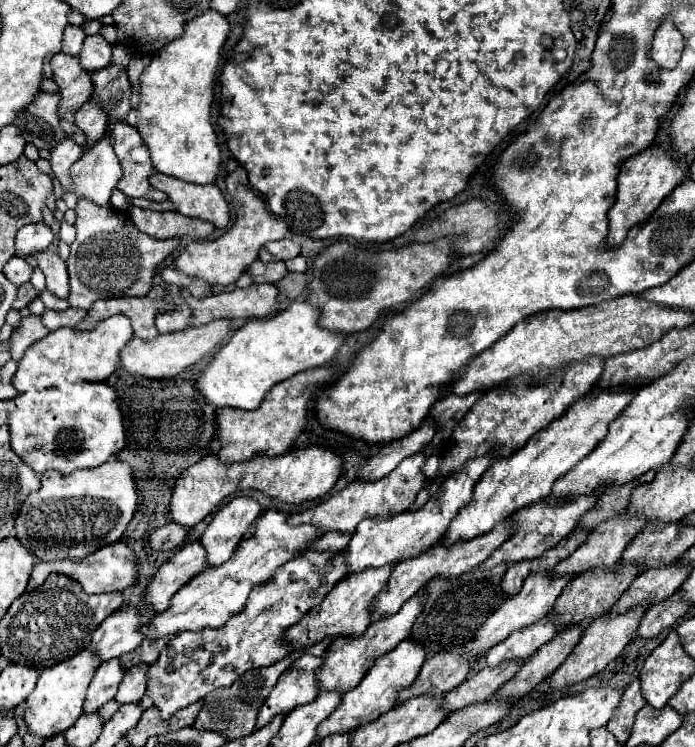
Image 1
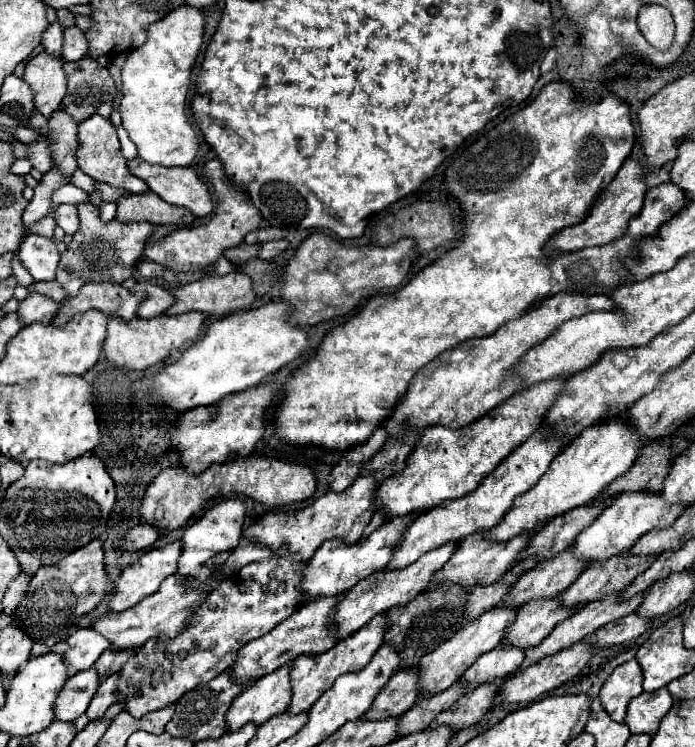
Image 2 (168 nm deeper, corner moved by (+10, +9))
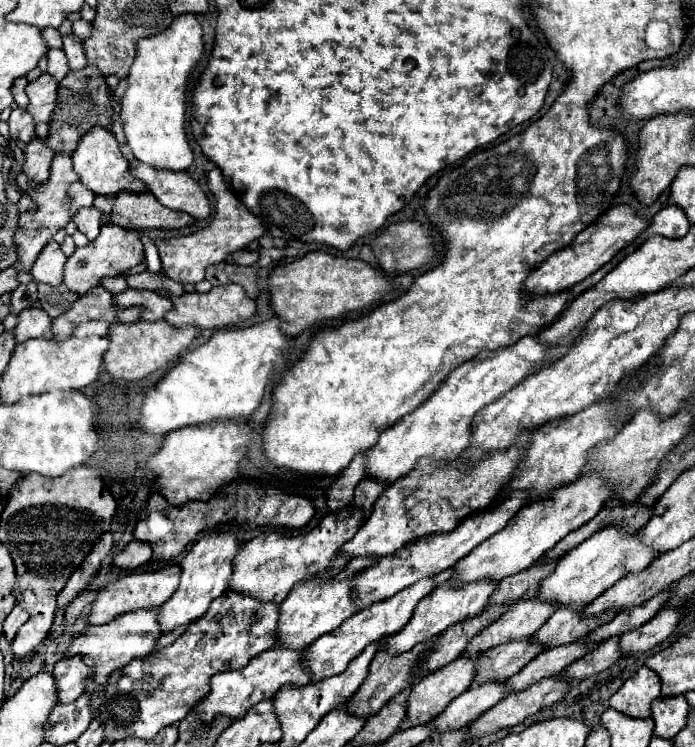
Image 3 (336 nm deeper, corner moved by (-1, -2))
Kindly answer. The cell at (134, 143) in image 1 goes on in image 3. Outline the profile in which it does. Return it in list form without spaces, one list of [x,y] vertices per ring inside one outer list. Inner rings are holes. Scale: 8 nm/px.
[[[96,126],[82,136],[76,150],[72,152],[72,162],[74,162],[74,172],[80,176],[80,182],[88,190],[92,190],[94,194],[116,194],[122,188],[130,188],[132,192],[144,192],[146,190],[146,184],[136,180],[130,174],[128,160],[120,154],[120,148],[118,148],[114,134],[102,126]]]

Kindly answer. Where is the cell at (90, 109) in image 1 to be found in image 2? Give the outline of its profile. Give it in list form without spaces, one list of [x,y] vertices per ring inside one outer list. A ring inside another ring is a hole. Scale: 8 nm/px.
[[[57,109],[51,119],[49,119],[51,135],[49,141],[53,145],[53,159],[55,165],[61,165],[65,173],[73,173],[77,169],[77,147],[79,147],[79,137],[77,137],[77,127],[79,121],[73,119],[65,109]]]

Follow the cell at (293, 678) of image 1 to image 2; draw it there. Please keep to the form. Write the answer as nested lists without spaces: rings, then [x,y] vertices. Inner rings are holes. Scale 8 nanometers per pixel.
[[[291,663],[273,671],[269,677],[257,679],[229,709],[229,731],[241,729],[245,723],[253,721],[257,725],[265,723],[277,713],[283,713],[291,701]]]

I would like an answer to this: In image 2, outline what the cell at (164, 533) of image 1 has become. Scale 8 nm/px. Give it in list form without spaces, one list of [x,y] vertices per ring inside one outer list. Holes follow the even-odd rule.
[[[141,523],[137,527],[133,527],[121,541],[121,549],[127,549],[127,551],[139,551],[139,549],[147,549],[151,545],[155,545],[155,541],[159,539],[161,535],[161,529],[157,529],[155,525],[149,525],[149,523]]]

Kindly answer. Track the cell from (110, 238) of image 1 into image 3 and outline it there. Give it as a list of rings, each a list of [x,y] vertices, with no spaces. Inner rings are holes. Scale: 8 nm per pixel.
[[[114,224],[102,226],[100,236],[96,240],[88,242],[84,248],[76,248],[76,252],[66,260],[66,264],[64,264],[64,284],[72,292],[78,292],[82,296],[90,288],[98,286],[102,278],[120,276],[128,268],[140,264],[142,260],[144,260],[144,250],[142,250],[138,230],[126,230],[126,228],[120,228],[120,226],[114,226]]]

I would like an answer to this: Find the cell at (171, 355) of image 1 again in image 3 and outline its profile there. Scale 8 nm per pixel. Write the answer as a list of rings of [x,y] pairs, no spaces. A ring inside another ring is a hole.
[[[138,320],[130,324],[116,322],[108,328],[108,338],[110,346],[104,352],[104,366],[110,376],[122,378],[122,380],[142,380],[148,374],[152,374],[158,368],[166,368],[172,364],[196,338],[198,330],[192,326],[184,328],[172,328],[168,322],[158,320],[158,322],[148,322],[148,320]]]

